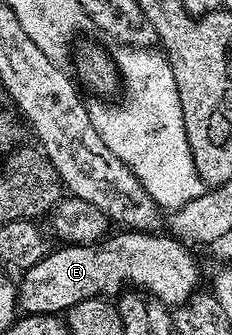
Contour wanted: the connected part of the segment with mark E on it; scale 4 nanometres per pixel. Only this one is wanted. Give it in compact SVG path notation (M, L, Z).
M122 230L119 233L119 236L112 237L111 235L105 242L97 244L66 244L58 246L62 248L55 247L44 259L36 262L36 266L25 269L21 273L22 281L19 279L16 284L17 307L23 313L32 316L65 314L69 308L85 300L117 297L123 291L124 286L149 294L159 304L177 306L187 303L190 297L199 291L198 260L186 249L189 247L164 234L154 236L158 234L153 231Z

